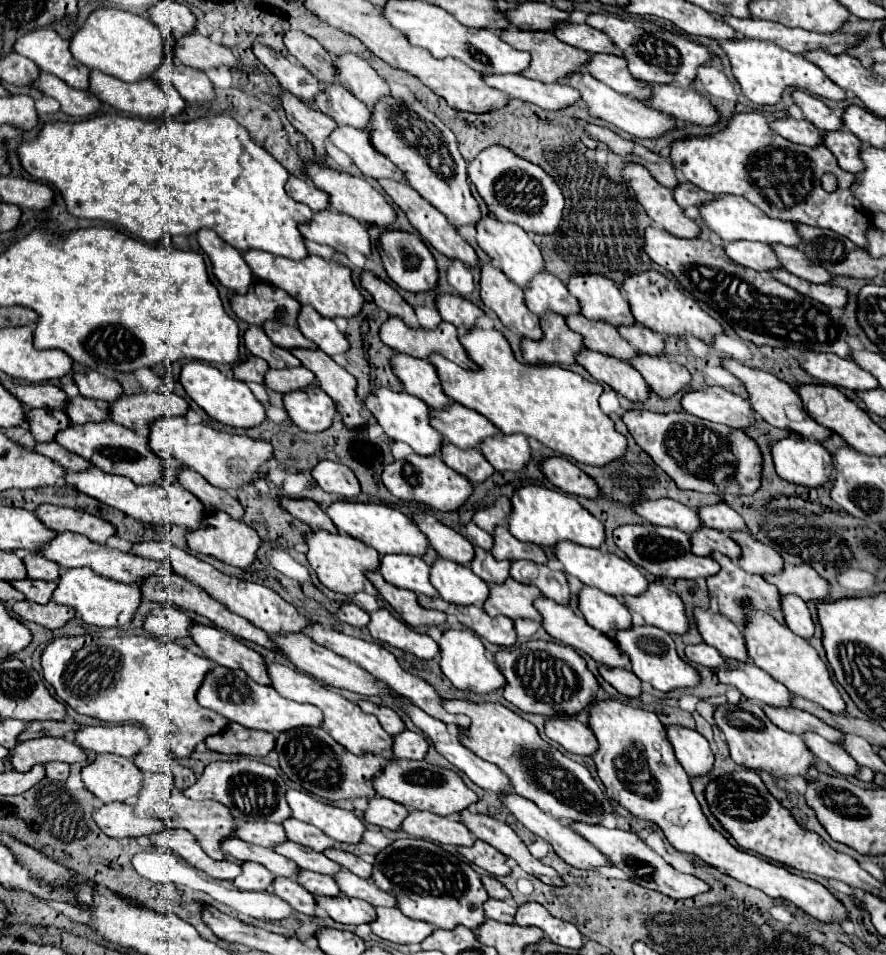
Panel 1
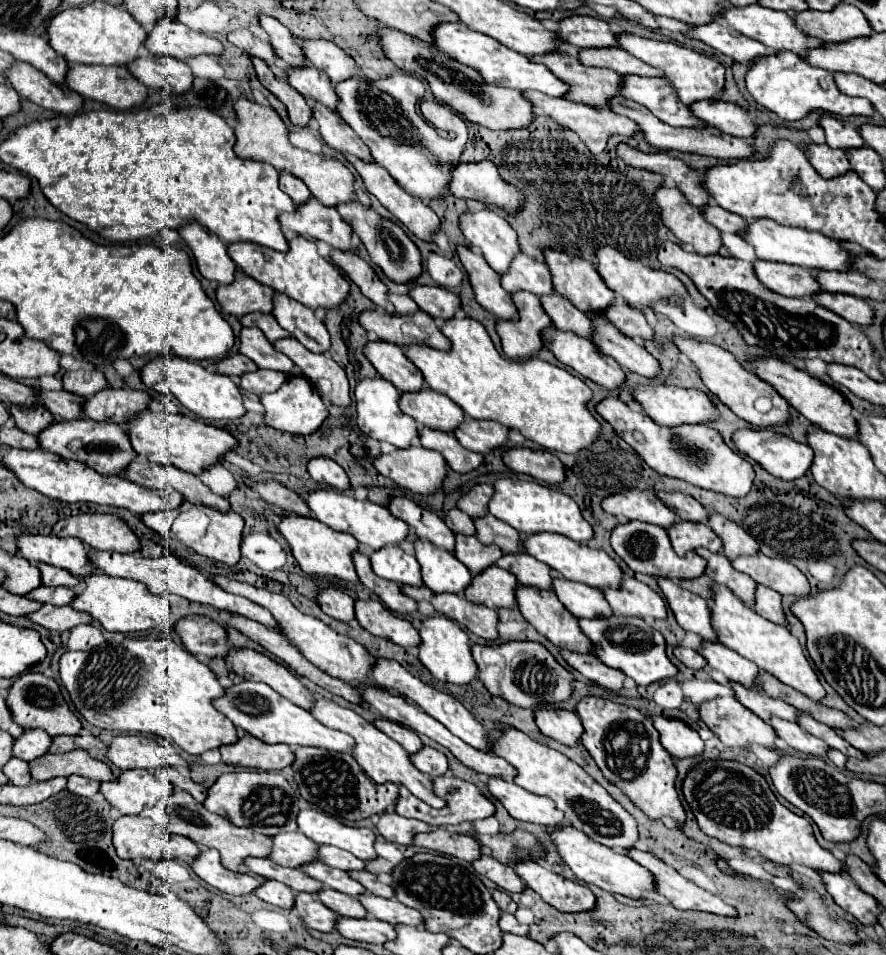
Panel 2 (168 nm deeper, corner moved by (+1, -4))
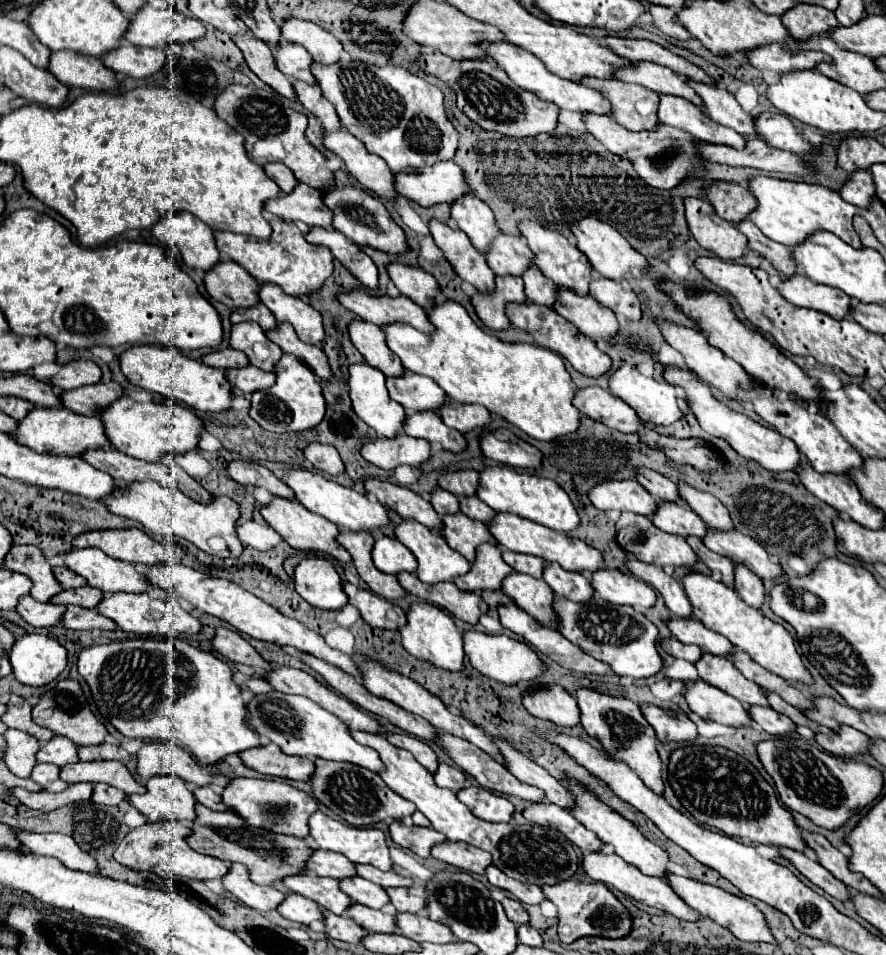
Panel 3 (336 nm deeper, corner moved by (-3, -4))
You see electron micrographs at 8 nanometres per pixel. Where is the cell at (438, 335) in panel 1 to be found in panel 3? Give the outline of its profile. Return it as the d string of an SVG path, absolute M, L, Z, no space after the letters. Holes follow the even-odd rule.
M350 290L338 294L338 300L342 306L352 310L358 318L372 322L376 326L390 324L390 322L406 322L424 334L434 332L434 326L430 324L426 312L402 294L392 298L368 290Z

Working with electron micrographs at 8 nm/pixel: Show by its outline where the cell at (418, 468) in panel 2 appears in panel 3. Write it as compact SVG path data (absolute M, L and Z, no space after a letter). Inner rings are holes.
M402 432L400 436L394 436L392 440L376 438L368 444L364 444L362 456L370 464L384 468L384 470L392 470L400 464L420 466L422 462L426 462L430 458L430 444L420 438L406 436Z

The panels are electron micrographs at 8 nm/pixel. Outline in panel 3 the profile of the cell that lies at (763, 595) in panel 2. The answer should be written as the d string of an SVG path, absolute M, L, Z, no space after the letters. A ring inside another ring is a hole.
M736 566L736 570L734 570L734 590L752 608L760 608L760 604L766 596L762 580L744 566Z

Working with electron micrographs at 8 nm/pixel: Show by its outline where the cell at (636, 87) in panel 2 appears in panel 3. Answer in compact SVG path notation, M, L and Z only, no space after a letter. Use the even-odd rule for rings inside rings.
M660 96L658 118L662 124L682 128L706 144L724 144L730 148L744 148L746 144L738 132L716 124L712 118L704 116L700 108L678 96Z

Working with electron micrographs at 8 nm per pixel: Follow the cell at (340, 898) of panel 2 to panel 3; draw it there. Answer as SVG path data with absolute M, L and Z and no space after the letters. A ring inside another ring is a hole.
M352 904L346 914L350 918L354 918L362 928L366 928L368 932L380 932L380 934L388 934L388 932L396 932L396 914L384 914L382 910L372 910L368 906L362 904Z

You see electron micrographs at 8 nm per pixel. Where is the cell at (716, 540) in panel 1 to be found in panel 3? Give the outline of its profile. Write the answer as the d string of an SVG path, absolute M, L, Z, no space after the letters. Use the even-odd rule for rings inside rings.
M660 502L656 512L650 516L652 524L668 534L678 534L678 536L698 536L702 538L706 534L706 526L700 520L700 516L696 516L696 512L692 512L688 506L676 504L676 502Z

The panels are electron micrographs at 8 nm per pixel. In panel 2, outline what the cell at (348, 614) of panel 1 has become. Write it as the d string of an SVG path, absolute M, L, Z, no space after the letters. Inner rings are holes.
M336 588L322 590L318 594L318 604L320 604L322 612L334 620L350 622L356 618L354 616L354 600L348 594L344 594L342 590L336 590Z

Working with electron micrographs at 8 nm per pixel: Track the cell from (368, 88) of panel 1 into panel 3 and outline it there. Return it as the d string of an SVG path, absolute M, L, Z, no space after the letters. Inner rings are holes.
M284 18L280 22L282 38L304 46L320 64L334 64L340 60L342 44L324 28L300 18Z

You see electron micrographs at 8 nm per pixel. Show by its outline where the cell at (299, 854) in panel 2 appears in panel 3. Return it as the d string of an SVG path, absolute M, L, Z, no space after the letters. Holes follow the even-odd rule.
M314 850L314 854L308 860L306 872L312 872L316 876L328 876L328 878L344 880L344 878L356 876L356 864L352 864L346 856L340 856L338 852Z

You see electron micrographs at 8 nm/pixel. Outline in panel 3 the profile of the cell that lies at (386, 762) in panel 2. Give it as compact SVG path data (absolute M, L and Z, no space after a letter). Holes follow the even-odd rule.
M352 730L350 732L354 736L356 742L374 748L380 758L384 760L386 770L380 772L380 778L402 798L408 798L410 802L416 804L416 808L430 820L430 826L438 832L442 832L448 840L452 842L464 842L470 846L476 846L480 850L486 850L494 856L494 866L500 868L506 876L520 880L524 884L536 884L536 886L552 886L552 884L560 884L560 880L570 880L574 876L574 872L580 866L580 852L578 848L568 842L566 836L560 836L560 832L556 832L554 828L544 828L538 824L518 824L518 822L510 822L510 824L494 824L494 822L486 822L476 818L468 806L464 806L456 794L452 790L440 788L436 786L436 782L432 780L432 774L422 766L416 764L416 758L410 756L408 750L400 750L392 744L388 744L388 740L384 736L376 736L376 734L368 734L368 732L358 732Z

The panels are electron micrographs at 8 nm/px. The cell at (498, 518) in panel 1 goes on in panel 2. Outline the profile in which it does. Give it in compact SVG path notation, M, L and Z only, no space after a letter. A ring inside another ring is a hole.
M490 484L474 486L472 492L464 494L458 500L458 508L466 512L470 518L480 518L488 514L488 500L494 496L494 488Z

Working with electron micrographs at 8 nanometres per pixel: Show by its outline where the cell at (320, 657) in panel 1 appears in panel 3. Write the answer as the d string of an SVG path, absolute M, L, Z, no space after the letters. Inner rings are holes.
M440 732L440 744L464 772L472 774L478 780L480 786L506 796L518 796L532 804L546 800L540 788L516 780L516 776L512 776L504 766L500 766L496 760L492 760L486 752L482 752L468 740Z

